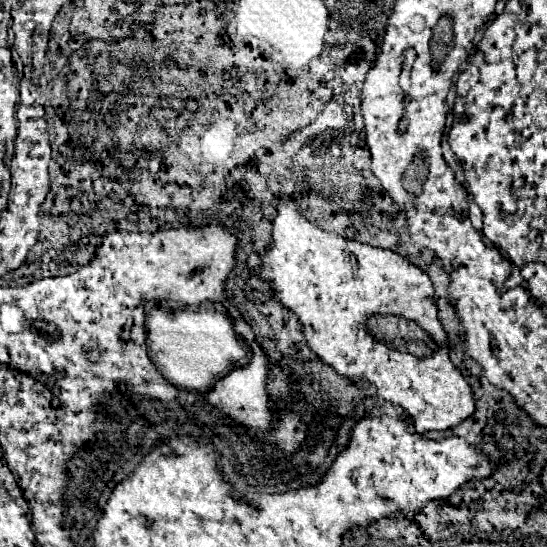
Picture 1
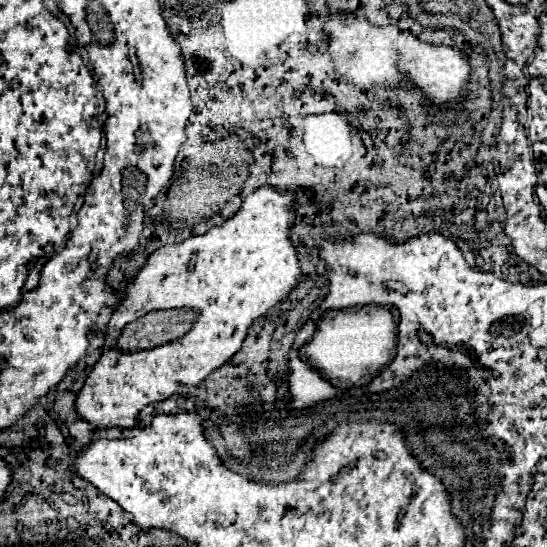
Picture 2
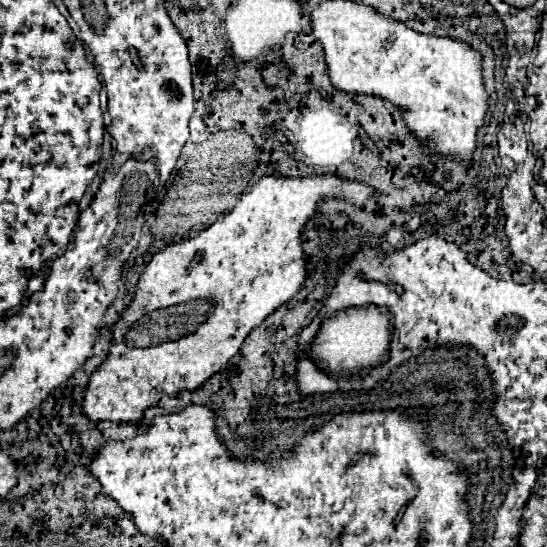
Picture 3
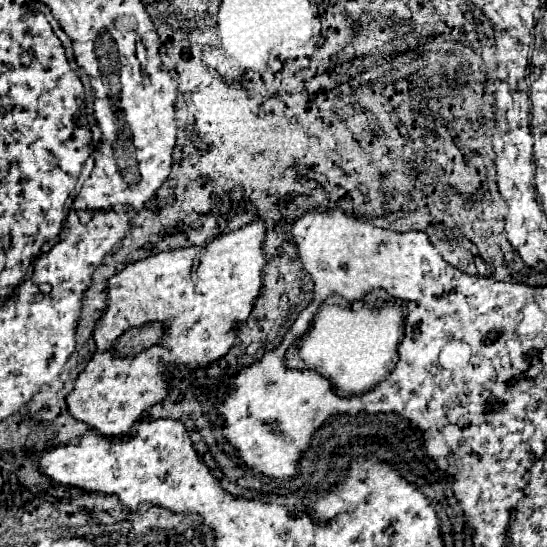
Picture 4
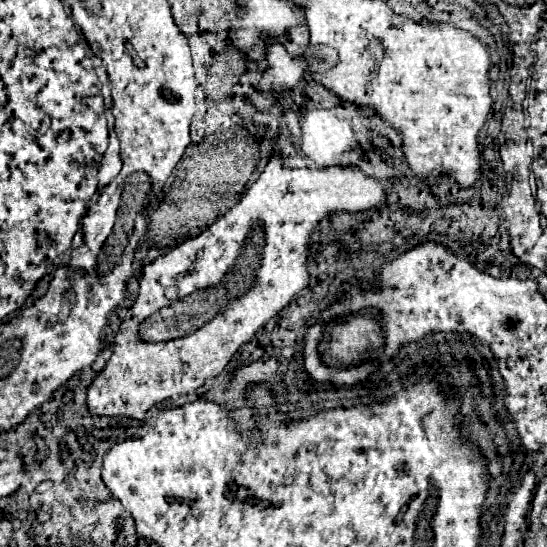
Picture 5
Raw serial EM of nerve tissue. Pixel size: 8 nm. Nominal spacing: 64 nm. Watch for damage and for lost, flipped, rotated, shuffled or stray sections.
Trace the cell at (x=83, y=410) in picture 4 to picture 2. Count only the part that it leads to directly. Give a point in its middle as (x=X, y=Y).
(x=232, y=276)

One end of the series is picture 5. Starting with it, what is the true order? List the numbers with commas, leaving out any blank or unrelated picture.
5, 3, 2, 1, 4

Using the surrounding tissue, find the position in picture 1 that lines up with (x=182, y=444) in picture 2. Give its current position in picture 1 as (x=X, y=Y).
(x=364, y=444)

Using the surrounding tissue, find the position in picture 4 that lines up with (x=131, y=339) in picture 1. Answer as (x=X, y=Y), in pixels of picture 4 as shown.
(x=415, y=339)

